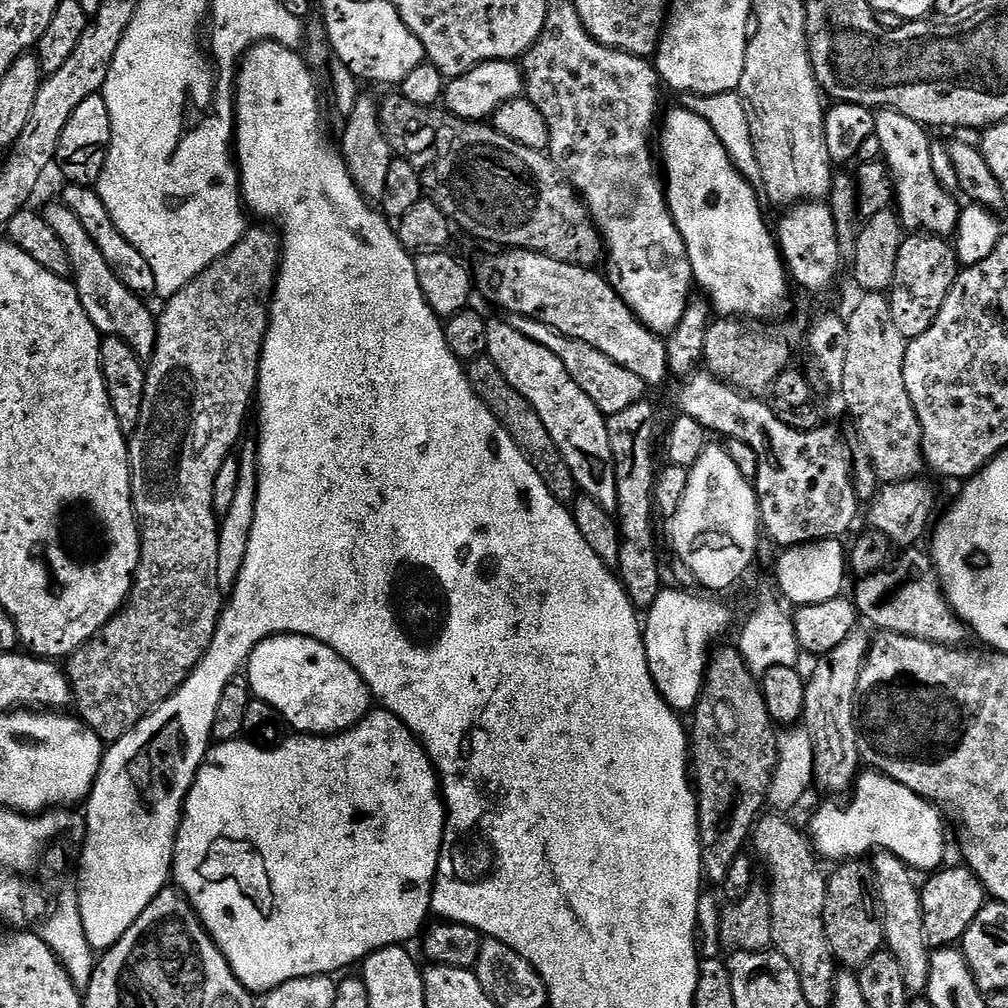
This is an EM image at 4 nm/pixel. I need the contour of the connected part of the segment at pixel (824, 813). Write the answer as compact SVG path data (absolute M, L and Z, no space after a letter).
M861 771L857 776L854 785L856 797L849 802L848 809L844 809L842 801L836 800L840 798L828 798L813 814L810 839L817 853L825 861L843 862L849 858L863 857L880 847L893 852L917 873L928 874L939 869L945 863L941 809L933 801L925 800L883 772L871 771Z

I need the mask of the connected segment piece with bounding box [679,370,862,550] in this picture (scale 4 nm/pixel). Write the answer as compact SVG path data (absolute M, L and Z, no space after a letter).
M700 370L695 374L689 375L687 379L683 381L684 384L680 388L680 409L679 411L685 416L690 418L698 418L698 422L702 422L702 426L708 429L709 433L716 434L721 432L724 438L731 438L734 440L741 440L746 442L749 446L755 450L762 463L758 466L754 477L754 487L756 495L760 497L760 519L762 521L763 529L766 531L767 537L769 536L778 544L781 544L781 549L787 550L790 548L797 548L800 544L812 544L815 540L830 540L833 538L843 537L843 532L848 532L852 528L852 523L856 520L856 515L860 512L860 503L862 503L861 497L858 495L856 490L856 478L852 475L852 462L854 459L854 451L848 445L848 440L839 432L836 428L824 428L825 426L817 426L814 428L796 428L793 424L789 424L779 412L776 411L775 407L771 403L768 404L756 394L749 394L742 392L727 381L720 379L719 376L715 376L708 370Z

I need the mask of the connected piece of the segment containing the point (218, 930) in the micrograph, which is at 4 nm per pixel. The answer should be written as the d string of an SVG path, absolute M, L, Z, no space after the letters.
M380 706L369 711L345 732L326 736L296 734L293 737L277 748L259 748L256 744L247 744L244 738L213 743L190 794L184 800L184 819L180 822L176 857L172 860L175 883L227 956L234 974L253 994L270 993L294 978L337 974L351 964L359 965L380 948L407 945L407 940L416 935L417 939L430 920L432 887L436 885L436 871L448 827L448 809L440 777L427 749L420 743L420 737L387 708Z

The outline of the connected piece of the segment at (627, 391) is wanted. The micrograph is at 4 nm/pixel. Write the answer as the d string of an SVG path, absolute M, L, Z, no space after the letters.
M536 318L529 319L523 325L524 332L531 338L550 349L566 366L566 370L576 379L578 386L590 394L590 398L600 407L601 412L607 417L612 417L626 406L634 406L638 401L645 399L646 385L644 380L634 372L628 370L618 362L612 360L606 354L602 354L594 346L590 346L581 340L575 340L551 327L547 323L541 323Z

